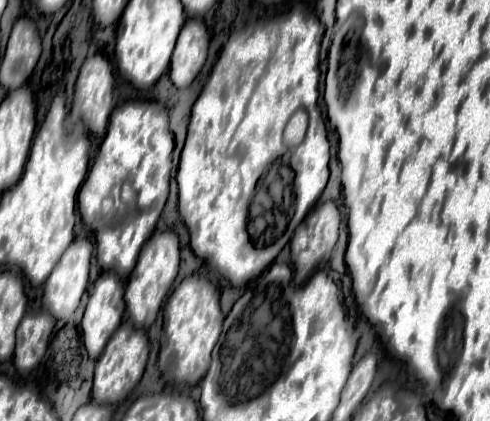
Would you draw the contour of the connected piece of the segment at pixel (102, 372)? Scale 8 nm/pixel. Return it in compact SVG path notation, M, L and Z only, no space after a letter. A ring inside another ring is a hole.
M129 321L121 323L121 329L113 335L113 341L105 347L105 353L99 357L95 365L95 381L93 381L93 401L101 405L119 405L127 399L127 395L133 391L133 387L143 377L145 365L149 357L149 339L145 329L133 329Z

